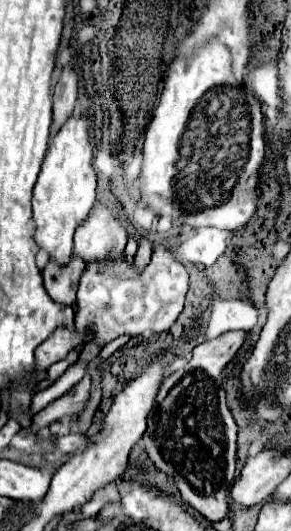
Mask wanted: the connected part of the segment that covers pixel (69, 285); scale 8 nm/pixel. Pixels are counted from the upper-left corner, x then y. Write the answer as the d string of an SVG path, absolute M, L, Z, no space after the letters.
M71 259L67 267L59 267L57 263L47 263L43 271L43 281L45 281L45 291L55 303L65 303L65 305L75 305L75 293L79 279L85 271L85 263L81 259Z

